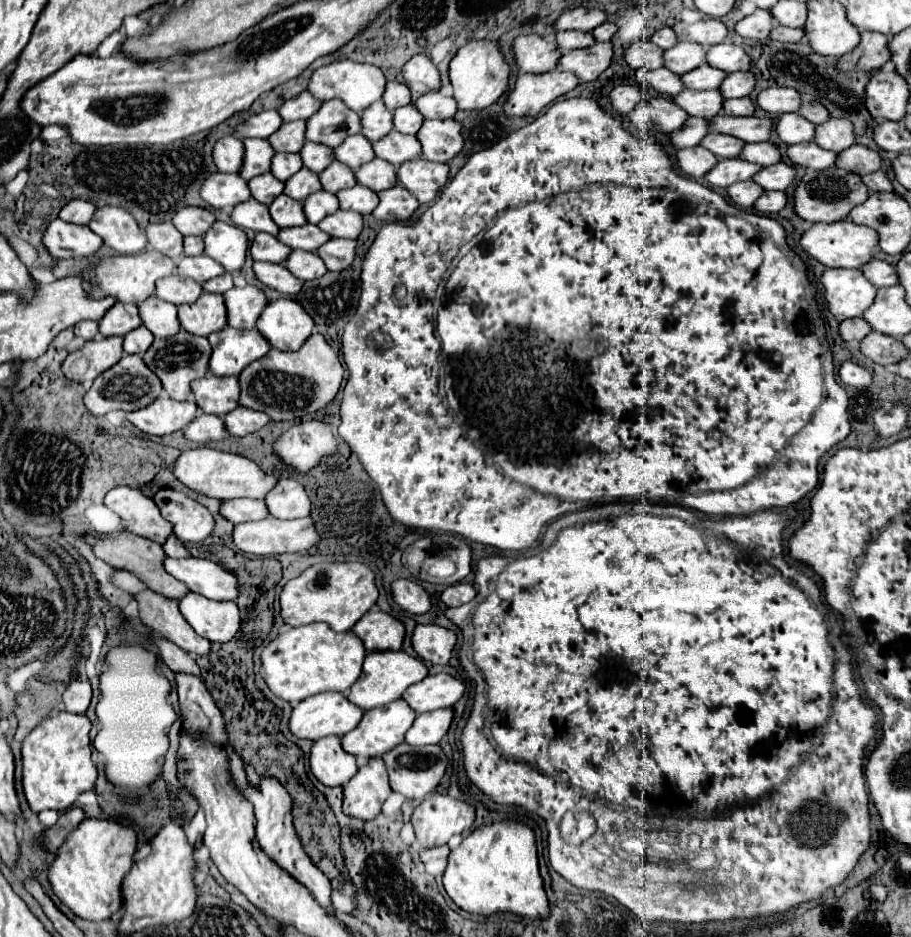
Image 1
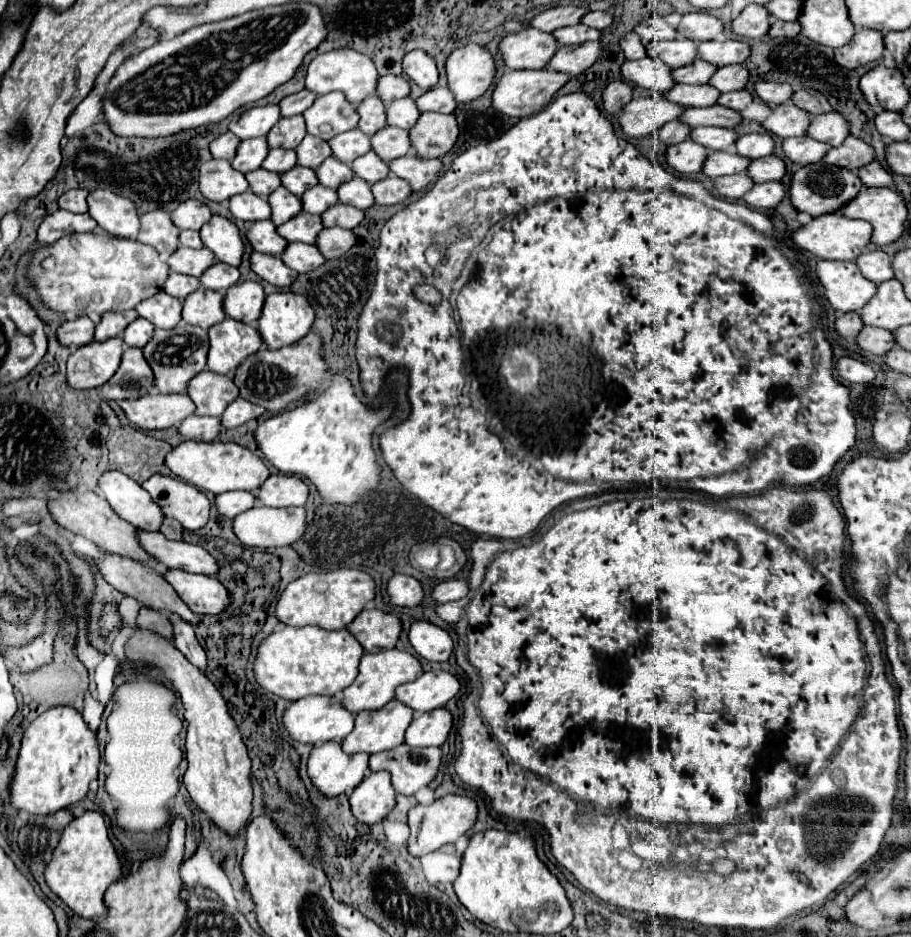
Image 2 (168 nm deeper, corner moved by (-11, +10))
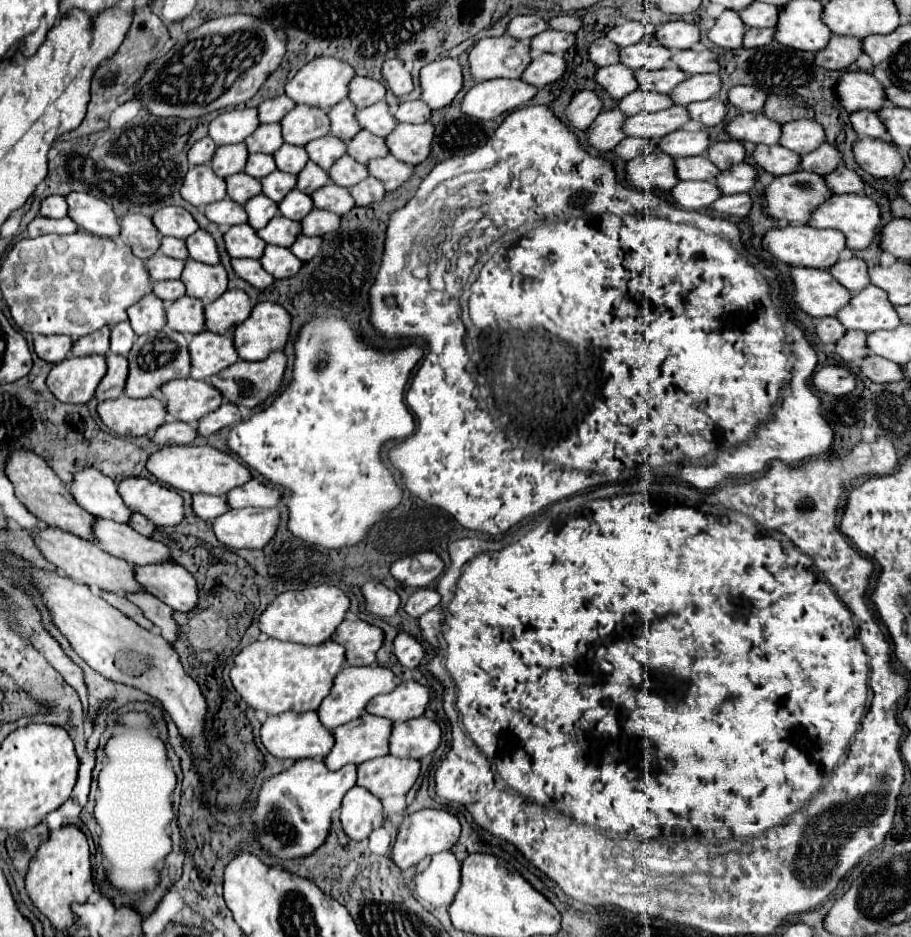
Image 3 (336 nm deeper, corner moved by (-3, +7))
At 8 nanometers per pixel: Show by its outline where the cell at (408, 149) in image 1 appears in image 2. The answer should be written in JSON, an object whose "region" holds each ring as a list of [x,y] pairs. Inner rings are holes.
{"region":[[[383,127],[371,137],[373,151],[383,157],[383,161],[393,161],[413,151],[413,143],[407,129],[401,127]]]}

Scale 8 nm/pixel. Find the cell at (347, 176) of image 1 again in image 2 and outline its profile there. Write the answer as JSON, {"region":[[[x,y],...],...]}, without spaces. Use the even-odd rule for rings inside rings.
{"region":[[[327,157],[317,169],[317,179],[321,185],[337,189],[337,185],[343,185],[353,179],[353,169],[345,163],[341,163],[337,157]]]}

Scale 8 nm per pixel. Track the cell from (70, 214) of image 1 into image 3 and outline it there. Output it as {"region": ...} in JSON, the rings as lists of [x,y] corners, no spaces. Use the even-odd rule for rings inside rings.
{"region":[[[49,196],[49,198],[45,198],[41,202],[39,216],[45,216],[45,218],[63,218],[63,216],[67,216],[65,198],[63,196]]]}

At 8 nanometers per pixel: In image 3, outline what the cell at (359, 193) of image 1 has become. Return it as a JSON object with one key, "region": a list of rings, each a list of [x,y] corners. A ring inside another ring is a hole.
{"region":[[[335,184],[321,186],[319,190],[315,190],[311,194],[311,200],[313,200],[313,208],[329,210],[329,212],[335,212],[339,216],[343,216],[345,212],[349,212],[355,206],[353,198],[349,196],[349,190],[335,186]]]}

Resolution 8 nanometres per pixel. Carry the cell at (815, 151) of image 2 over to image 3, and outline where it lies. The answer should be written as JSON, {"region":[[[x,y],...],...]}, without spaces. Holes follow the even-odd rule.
{"region":[[[779,144],[757,146],[751,158],[759,170],[769,172],[773,176],[781,176],[799,168],[799,156],[795,152],[789,152],[787,148],[781,148]]]}

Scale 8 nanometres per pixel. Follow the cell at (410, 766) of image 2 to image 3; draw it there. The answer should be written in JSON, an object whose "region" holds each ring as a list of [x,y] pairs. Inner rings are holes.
{"region":[[[381,756],[367,760],[357,768],[357,784],[367,788],[377,798],[385,796],[403,796],[415,784],[421,764],[411,758],[393,758]],[[365,778],[365,784],[363,784]]]}

